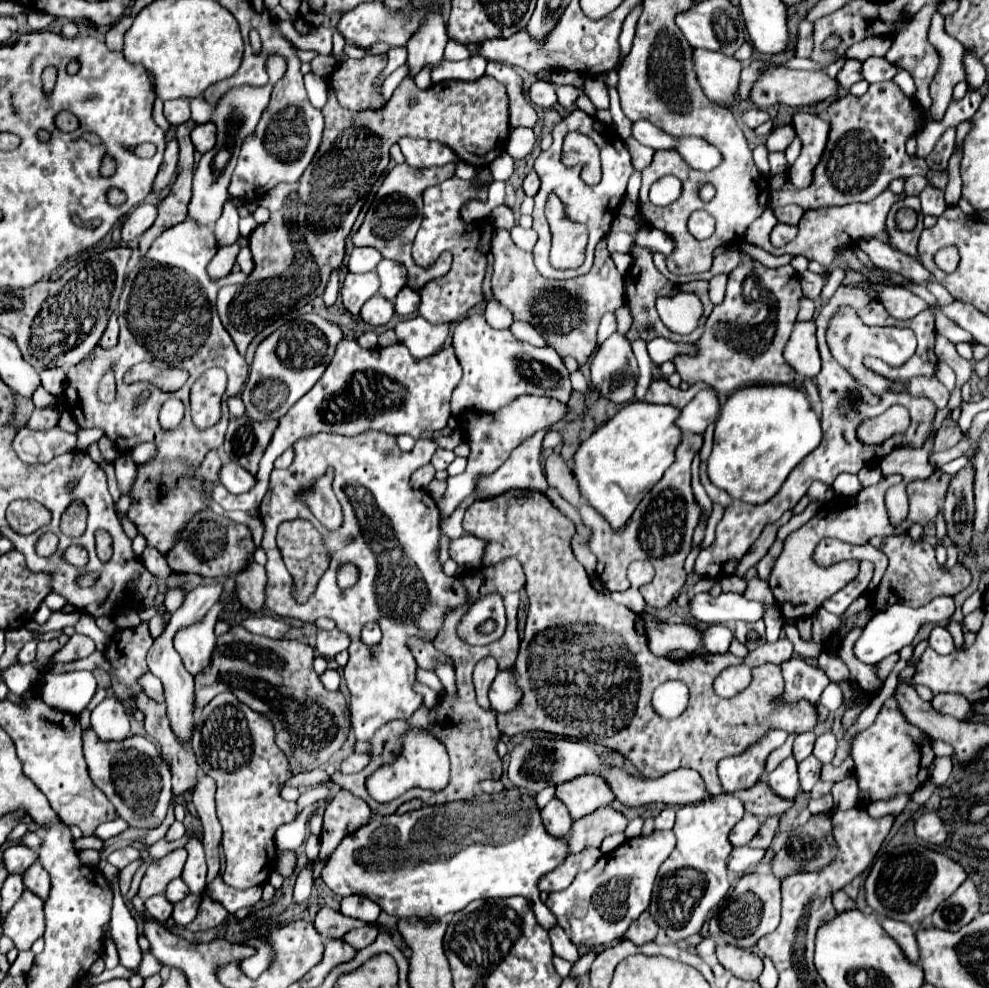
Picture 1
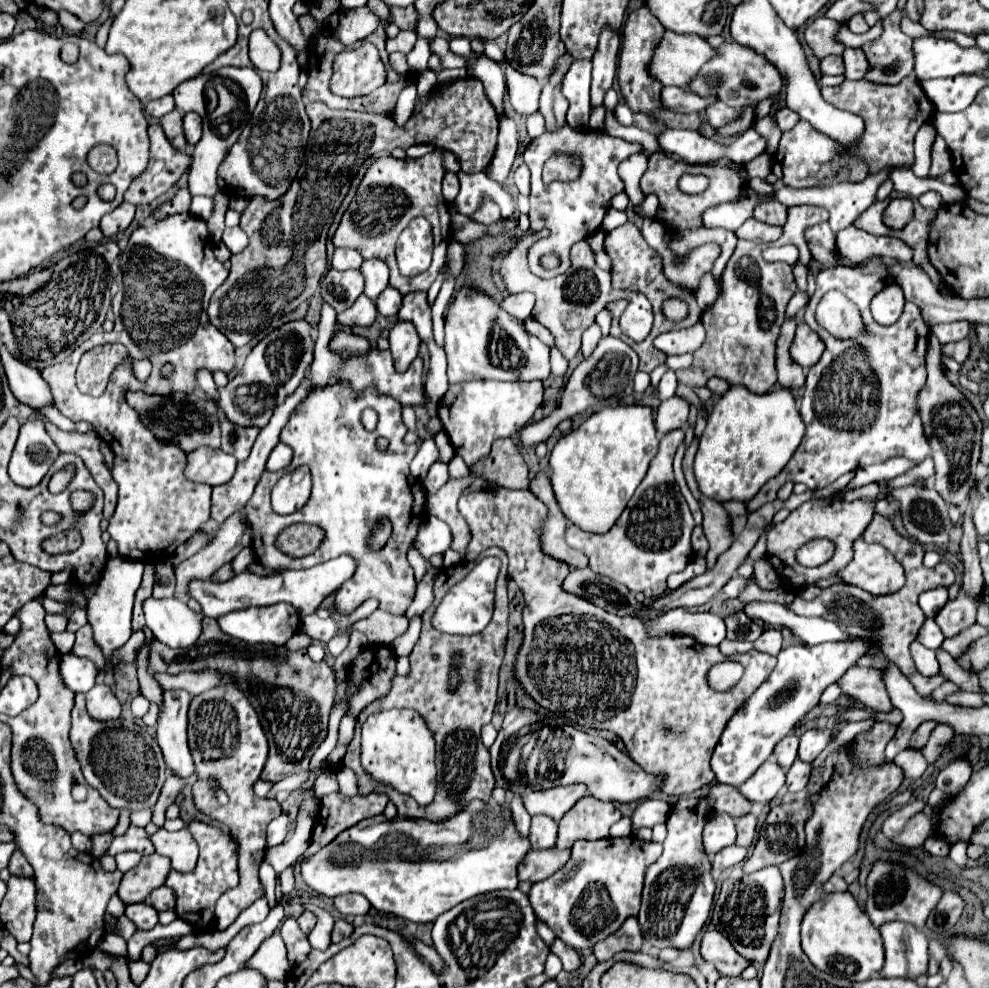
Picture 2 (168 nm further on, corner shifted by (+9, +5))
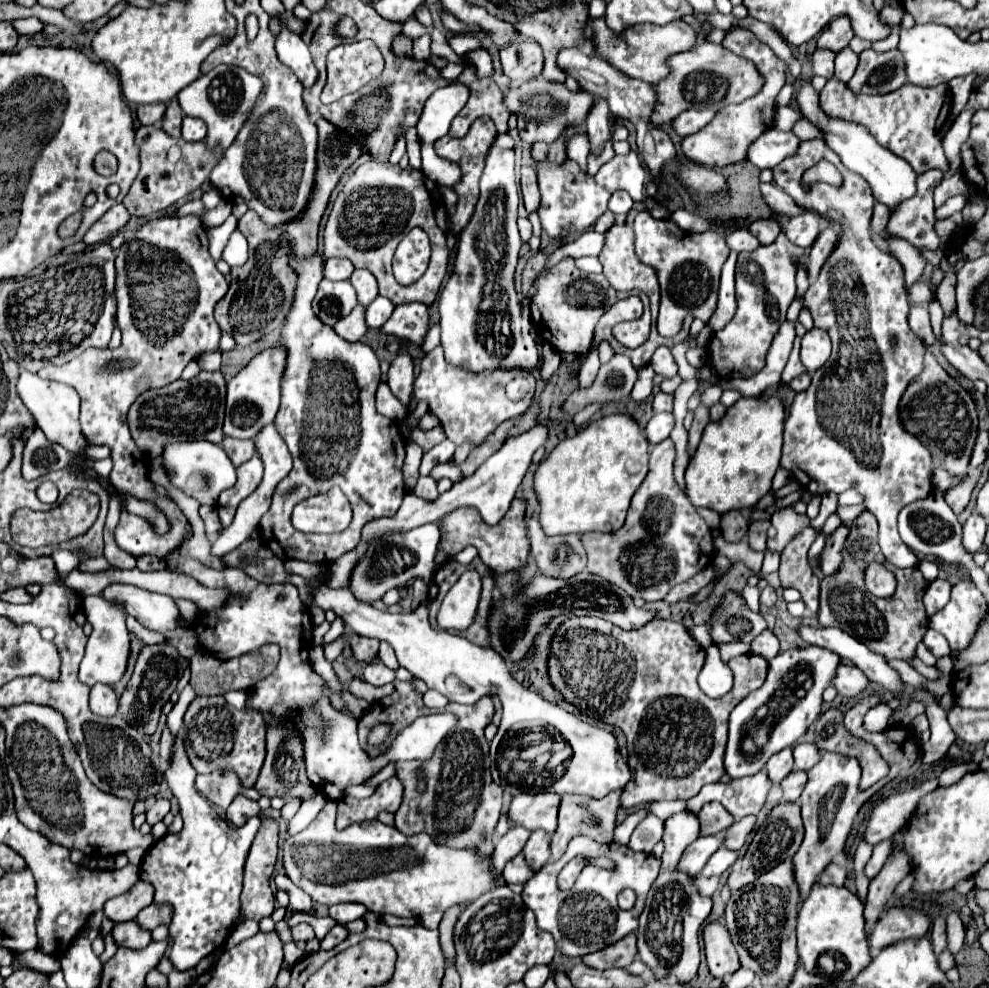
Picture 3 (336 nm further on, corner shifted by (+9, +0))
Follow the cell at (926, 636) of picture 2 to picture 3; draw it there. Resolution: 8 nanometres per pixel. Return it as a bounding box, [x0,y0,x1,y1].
[923,629,951,657]

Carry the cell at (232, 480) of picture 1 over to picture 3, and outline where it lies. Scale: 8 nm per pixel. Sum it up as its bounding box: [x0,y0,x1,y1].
[163,441,235,505]

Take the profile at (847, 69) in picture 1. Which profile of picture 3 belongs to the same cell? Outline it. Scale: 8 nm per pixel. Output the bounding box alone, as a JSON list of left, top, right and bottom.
[813,49,835,79]

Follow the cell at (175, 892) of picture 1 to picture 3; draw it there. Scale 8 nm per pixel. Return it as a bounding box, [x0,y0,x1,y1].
[137,903,171,931]

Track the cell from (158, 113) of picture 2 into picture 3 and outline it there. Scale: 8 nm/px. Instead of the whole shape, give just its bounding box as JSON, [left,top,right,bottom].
[137,103,165,125]

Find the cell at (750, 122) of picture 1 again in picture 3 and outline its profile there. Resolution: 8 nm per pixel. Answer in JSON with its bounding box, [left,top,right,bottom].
[673,109,713,137]

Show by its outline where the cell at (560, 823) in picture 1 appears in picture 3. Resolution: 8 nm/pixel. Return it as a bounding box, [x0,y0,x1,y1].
[523,829,549,871]

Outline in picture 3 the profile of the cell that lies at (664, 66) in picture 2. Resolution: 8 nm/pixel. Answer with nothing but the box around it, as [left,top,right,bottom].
[587,17,695,83]

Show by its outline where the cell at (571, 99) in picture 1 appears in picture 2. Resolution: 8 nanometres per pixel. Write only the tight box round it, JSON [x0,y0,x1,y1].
[561,60,591,130]

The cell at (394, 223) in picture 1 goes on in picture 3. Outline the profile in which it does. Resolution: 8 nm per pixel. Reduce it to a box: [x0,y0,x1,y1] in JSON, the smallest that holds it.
[323,161,449,305]

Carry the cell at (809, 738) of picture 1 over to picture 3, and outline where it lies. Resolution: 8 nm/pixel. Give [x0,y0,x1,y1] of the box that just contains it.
[765,747,793,785]

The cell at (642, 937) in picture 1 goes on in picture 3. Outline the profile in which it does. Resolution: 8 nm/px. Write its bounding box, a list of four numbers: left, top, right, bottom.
[583,933,637,969]

